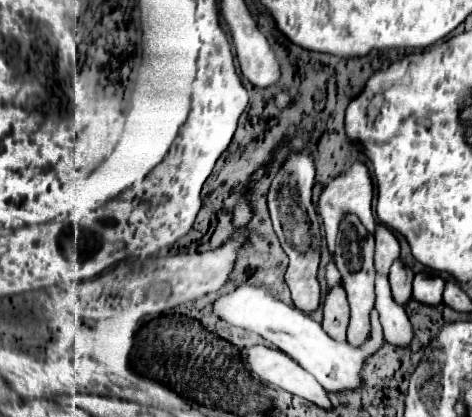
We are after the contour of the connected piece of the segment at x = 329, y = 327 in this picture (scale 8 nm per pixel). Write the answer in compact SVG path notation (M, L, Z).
M330 262L326 266L326 280L328 280L328 294L324 300L324 330L334 340L346 340L346 324L350 322L350 306L346 300L346 292L340 286L340 272Z

